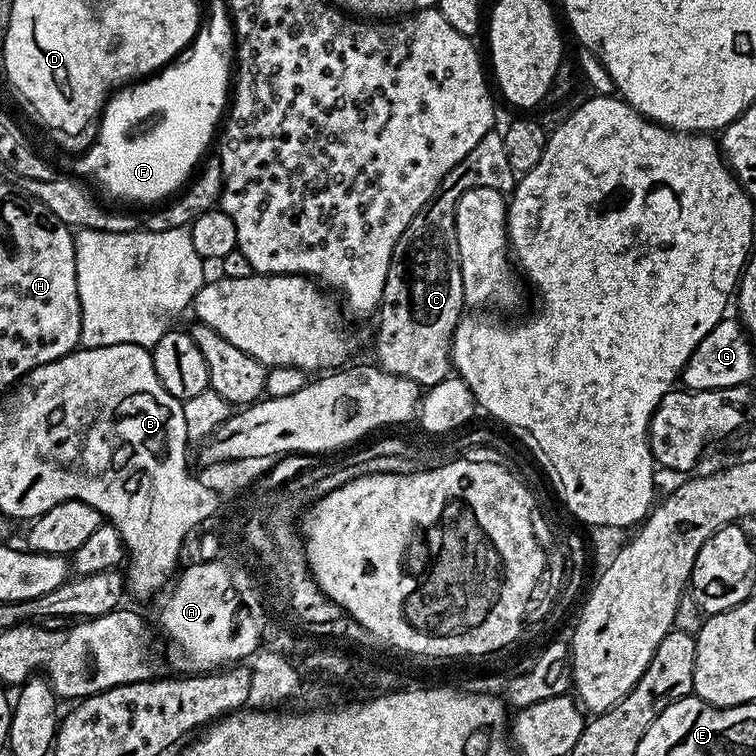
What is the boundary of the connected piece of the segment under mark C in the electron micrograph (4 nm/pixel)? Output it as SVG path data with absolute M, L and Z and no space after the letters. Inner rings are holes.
M496 130L487 132L482 134L482 138L478 138L478 146L474 146L474 150L470 150L470 154L462 158L462 162L458 162L444 175L442 182L436 187L436 193L424 203L422 210L418 210L418 214L410 218L410 226L402 230L402 238L398 238L394 246L394 254L390 258L386 274L386 286L378 309L380 325L376 328L375 363L383 372L412 380L424 390L448 379L453 371L452 335L466 312L464 283L460 273L460 251L456 241L458 198L462 198L466 190L475 188L493 188L508 194L516 187L517 179L518 174L506 159L506 142L503 135Z

